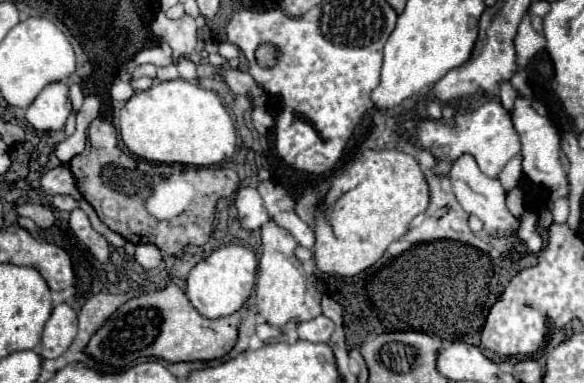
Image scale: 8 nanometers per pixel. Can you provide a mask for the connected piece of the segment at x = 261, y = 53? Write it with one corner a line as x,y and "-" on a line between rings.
264,43
256,49
256,61
260,67
274,67
278,61
278,49
270,43

